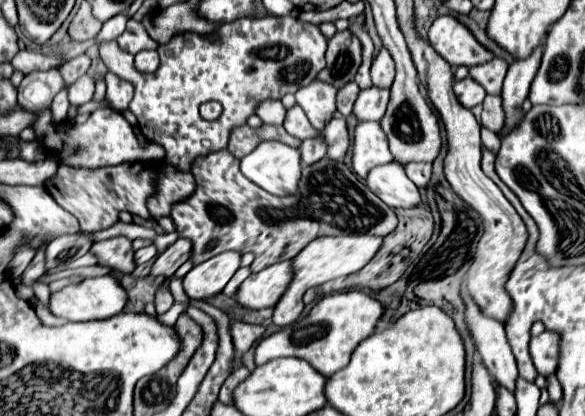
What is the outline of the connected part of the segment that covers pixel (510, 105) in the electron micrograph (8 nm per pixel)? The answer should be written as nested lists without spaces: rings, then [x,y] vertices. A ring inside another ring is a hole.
[[[542,46],[536,48],[536,52],[528,60],[522,60],[522,62],[516,60],[508,68],[504,88],[502,88],[502,108],[504,108],[506,120],[504,120],[504,128],[498,132],[500,140],[512,130],[516,130],[520,126],[520,120],[524,118],[522,102],[526,100],[530,84],[540,66],[540,56],[542,56]]]

